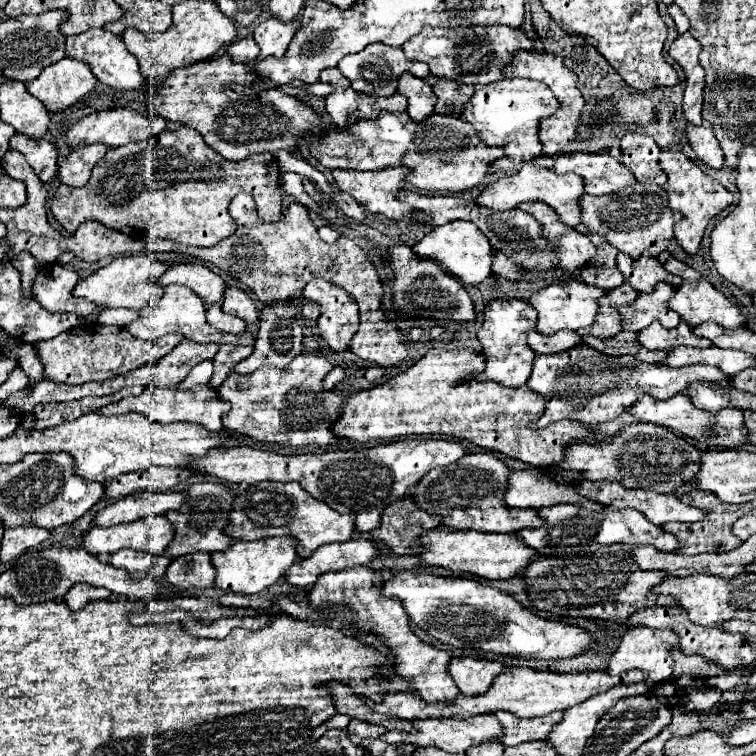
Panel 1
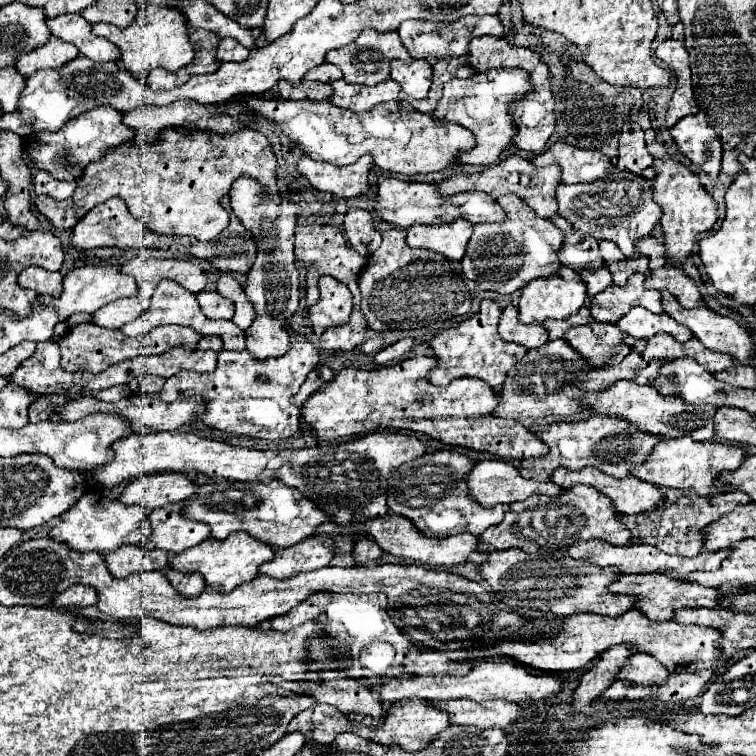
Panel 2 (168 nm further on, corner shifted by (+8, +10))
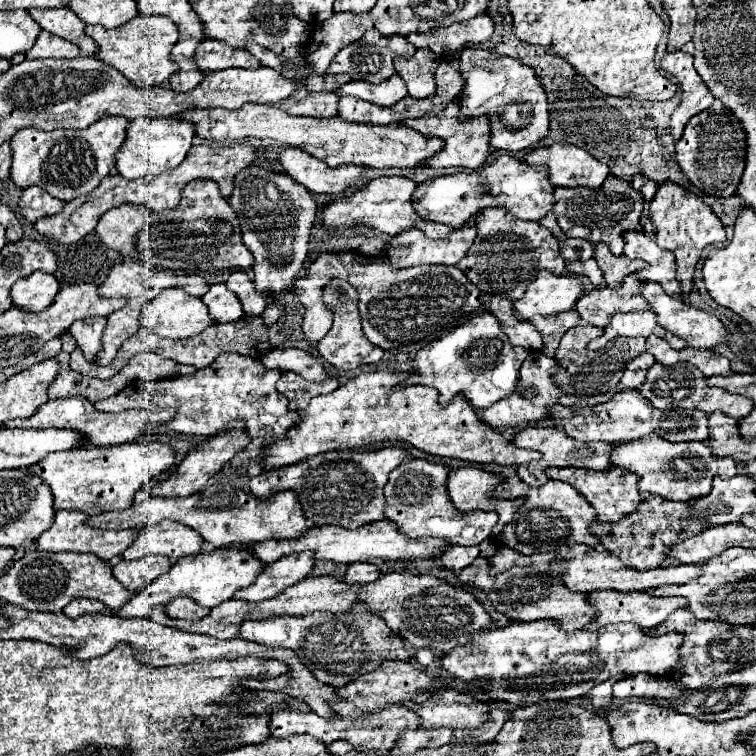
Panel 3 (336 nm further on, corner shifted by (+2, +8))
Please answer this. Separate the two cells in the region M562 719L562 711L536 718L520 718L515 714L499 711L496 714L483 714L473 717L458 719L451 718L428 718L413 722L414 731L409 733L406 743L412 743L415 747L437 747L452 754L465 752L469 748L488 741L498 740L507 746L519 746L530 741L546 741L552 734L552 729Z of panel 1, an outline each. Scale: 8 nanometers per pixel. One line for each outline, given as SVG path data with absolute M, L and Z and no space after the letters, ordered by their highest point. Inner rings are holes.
M499 711L495 716L504 728L500 743L507 746L519 746L519 744L530 741L548 740L552 729L562 719L562 711L555 711L536 718L520 718L505 711Z
M483 714L473 717L458 719L451 718L428 718L413 722L414 731L409 733L406 743L412 743L415 747L437 747L452 754L465 752L469 748L488 741L498 740L503 737L504 728L495 714Z

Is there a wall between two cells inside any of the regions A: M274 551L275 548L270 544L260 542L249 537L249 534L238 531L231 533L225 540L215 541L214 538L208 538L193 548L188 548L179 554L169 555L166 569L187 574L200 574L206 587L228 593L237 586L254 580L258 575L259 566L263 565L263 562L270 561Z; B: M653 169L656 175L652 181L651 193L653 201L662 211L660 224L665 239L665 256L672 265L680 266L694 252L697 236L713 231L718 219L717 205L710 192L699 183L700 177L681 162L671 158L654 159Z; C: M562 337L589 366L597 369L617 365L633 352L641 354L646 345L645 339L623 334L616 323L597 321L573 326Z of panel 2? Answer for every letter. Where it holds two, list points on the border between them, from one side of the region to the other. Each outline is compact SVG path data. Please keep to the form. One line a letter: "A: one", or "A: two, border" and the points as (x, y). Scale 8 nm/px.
A: one
B: one
C: one

